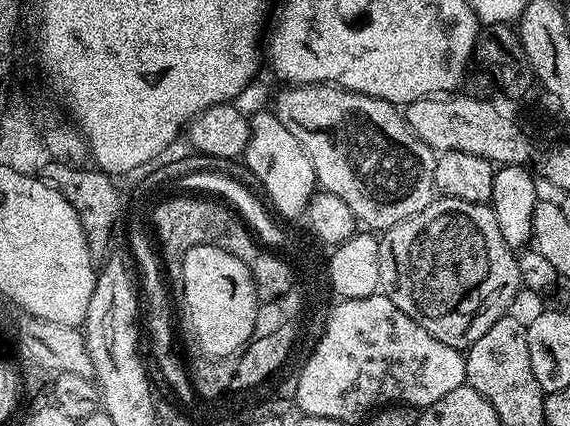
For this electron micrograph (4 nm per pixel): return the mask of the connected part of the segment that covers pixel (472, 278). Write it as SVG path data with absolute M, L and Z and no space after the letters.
M436 197L421 213L401 220L395 226L390 226L382 235L379 252L380 255L385 256L386 261L388 258L395 266L395 291L390 291L389 294L393 304L397 304L397 308L401 308L401 312L405 312L405 316L409 316L417 324L421 324L421 328L425 328L425 332L429 332L434 338L441 340L441 344L446 346L466 348L472 346L477 340L481 340L481 336L485 336L485 332L489 332L489 328L493 328L493 324L497 324L497 320L512 309L511 305L514 304L519 290L521 291L518 257L513 253L511 247L505 244L505 240L501 236L501 228L497 228L497 216L491 211L490 205L486 202Z

